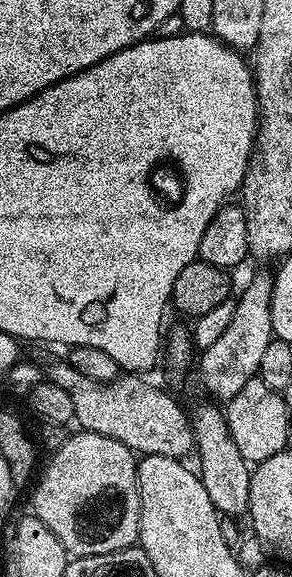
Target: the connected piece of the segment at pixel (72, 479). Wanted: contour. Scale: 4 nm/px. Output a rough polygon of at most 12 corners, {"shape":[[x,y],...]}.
{"shape":[[79,429],[32,513],[87,558],[135,545],[138,458]]}

